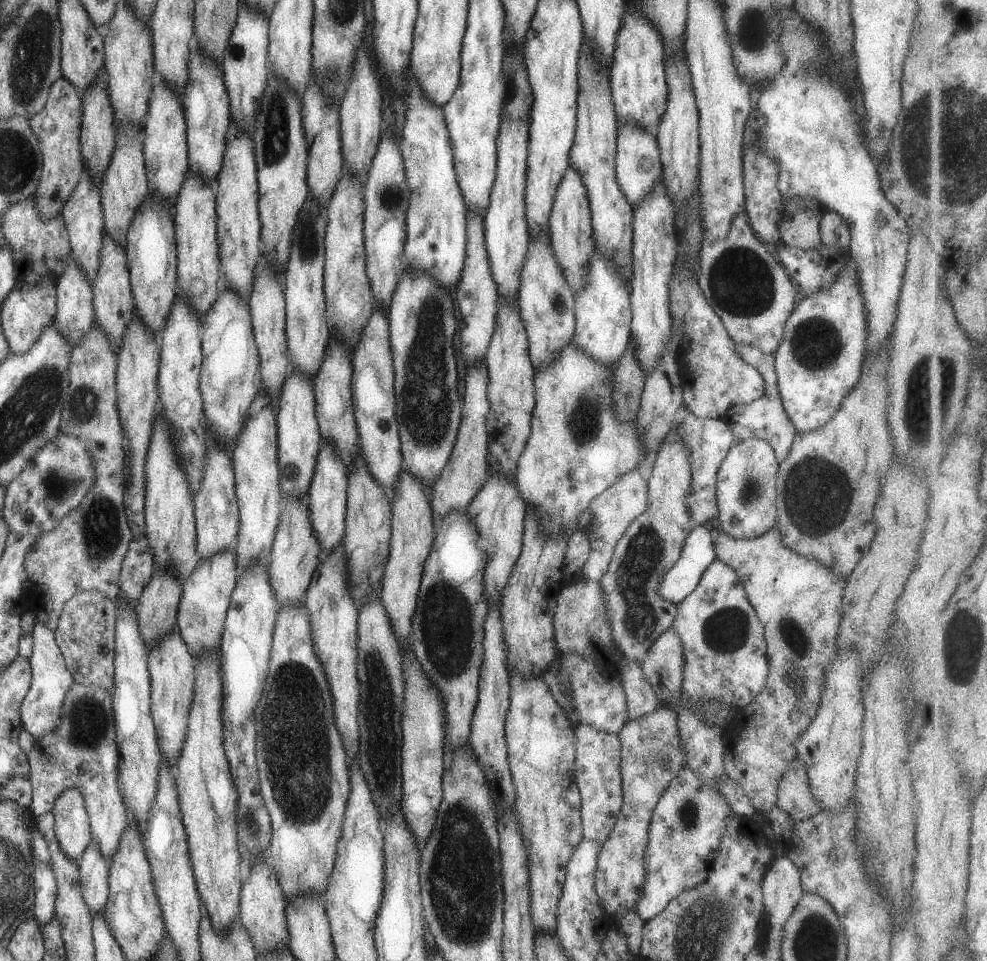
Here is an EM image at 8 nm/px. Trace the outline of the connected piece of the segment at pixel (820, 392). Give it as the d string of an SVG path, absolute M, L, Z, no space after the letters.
M847 259L843 270L837 274L835 282L827 288L820 288L815 294L806 294L799 300L793 312L783 325L783 340L773 355L777 374L777 386L785 416L793 424L795 432L817 430L837 410L839 402L849 394L860 375L861 361L865 352L865 312L857 286L857 274L853 260Z

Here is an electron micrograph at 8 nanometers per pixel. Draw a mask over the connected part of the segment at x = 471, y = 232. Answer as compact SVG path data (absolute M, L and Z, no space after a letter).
M475 210L465 211L465 262L461 270L461 280L457 282L455 296L457 308L461 315L463 326L459 330L459 351L466 367L475 362L485 362L485 351L489 346L493 329L495 328L495 310L497 310L496 288L489 272L489 260L484 245L483 217Z

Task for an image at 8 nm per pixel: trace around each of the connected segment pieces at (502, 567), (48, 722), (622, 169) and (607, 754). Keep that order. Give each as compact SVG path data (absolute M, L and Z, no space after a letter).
M488 472L485 482L481 484L481 488L466 508L467 516L471 518L479 534L477 544L485 549L485 570L482 571L485 600L501 598L513 564L521 552L524 512L525 504L521 502L521 496L515 490L514 481L509 482L503 474L497 472Z
M35 622L30 635L32 645L28 663L32 669L32 680L27 694L25 694L24 700L20 704L20 719L24 730L36 739L49 734L57 726L65 691L71 688L74 680L67 670L63 655L61 655L55 642L54 631L49 630L41 622Z
M616 122L616 153L615 163L615 182L619 186L621 194L631 206L637 206L649 190L653 190L653 184L661 178L662 164L660 161L659 149L657 148L656 138L653 138L643 126L637 126L633 122Z
M578 723L574 727L575 760L573 766L574 784L580 794L580 817L582 838L602 845L614 824L614 820L622 804L620 744L616 734L603 733L590 726Z

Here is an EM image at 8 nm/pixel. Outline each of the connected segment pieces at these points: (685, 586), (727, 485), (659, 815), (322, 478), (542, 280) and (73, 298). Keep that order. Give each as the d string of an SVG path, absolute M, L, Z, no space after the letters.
M694 525L681 544L677 562L659 578L657 594L661 600L677 604L697 586L701 574L715 559L713 532Z
M747 438L741 442L733 442L716 472L716 530L721 530L734 539L752 539L774 527L778 463L771 446L761 439Z
M687 765L677 771L662 790L647 828L649 842L643 850L645 882L635 902L635 910L641 920L648 921L681 891L689 890L707 878L731 814L727 799L705 786Z
M322 442L315 458L315 468L313 468L313 476L307 489L306 498L307 514L311 528L313 528L313 536L317 538L319 546L322 548L321 556L328 550L333 550L335 546L342 544L344 537L344 527L346 524L346 494L347 490L347 467L341 458L337 456L335 448L329 442Z
M541 232L535 236L528 236L529 244L525 252L525 262L521 266L519 288L517 288L517 306L519 318L525 328L527 337L527 354L533 368L549 366L557 358L557 350L570 343L574 333L573 294L553 258L553 250L549 246L548 232Z
M75 258L65 260L65 268L54 280L56 313L53 326L69 346L77 346L94 323L92 285L81 274Z

